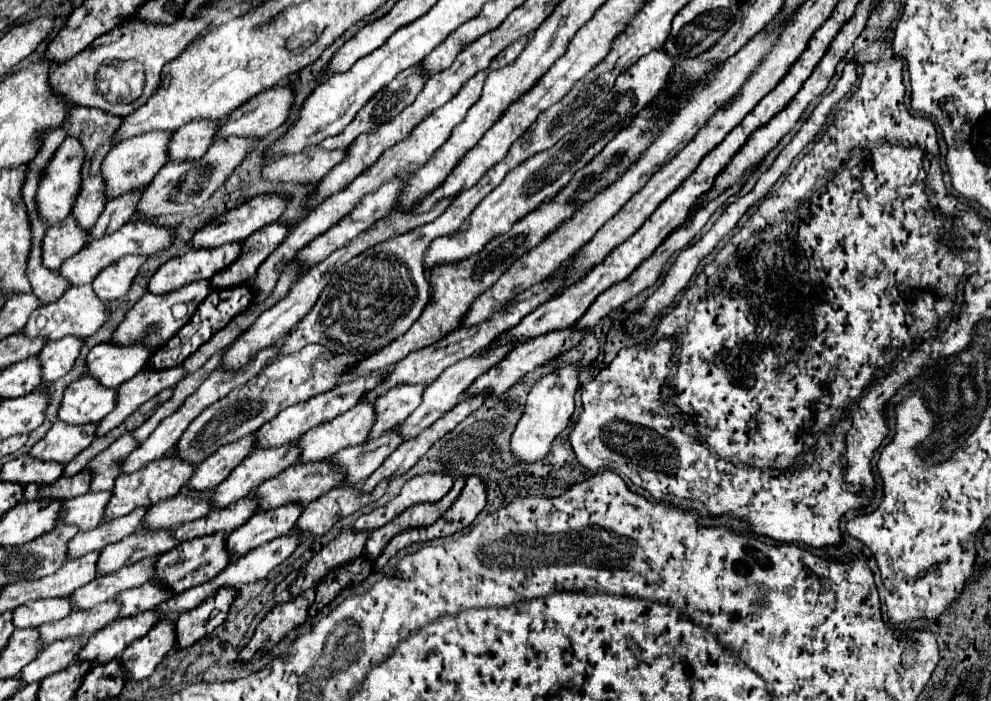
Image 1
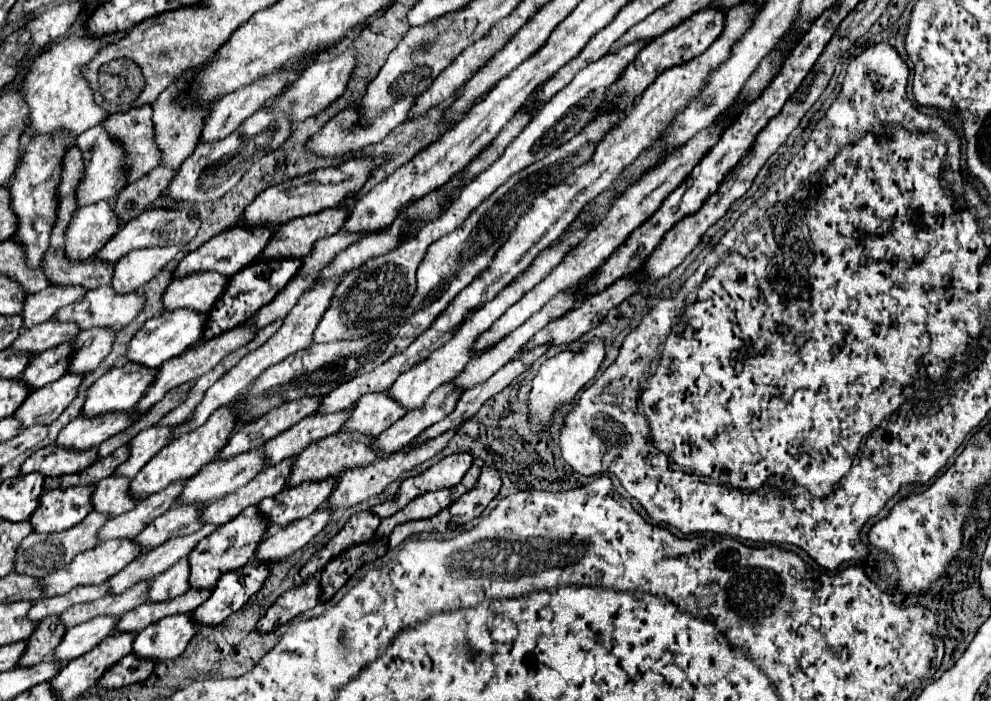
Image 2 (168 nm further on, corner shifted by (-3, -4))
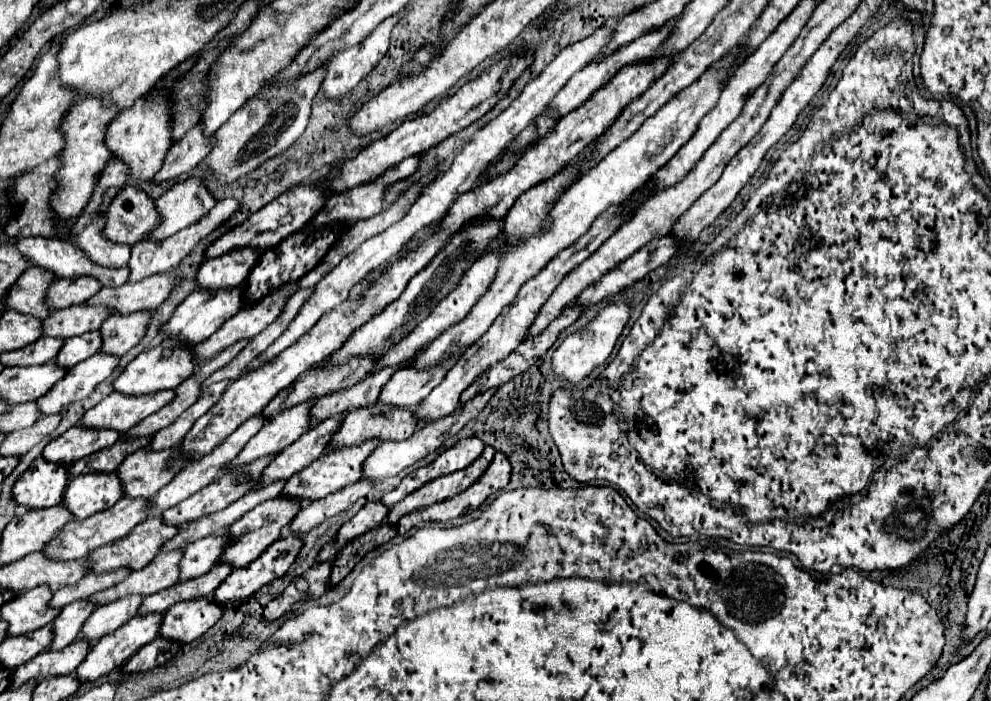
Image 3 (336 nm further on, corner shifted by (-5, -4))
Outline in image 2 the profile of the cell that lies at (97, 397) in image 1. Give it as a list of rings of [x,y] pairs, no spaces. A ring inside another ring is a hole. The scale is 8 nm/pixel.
[[[135,362],[111,368],[89,388],[81,414],[91,418],[105,412],[127,412],[145,396],[155,378],[157,370]]]

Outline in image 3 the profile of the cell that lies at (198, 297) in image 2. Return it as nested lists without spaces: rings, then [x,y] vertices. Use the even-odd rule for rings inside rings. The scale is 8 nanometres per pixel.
[[[243,248],[241,252],[231,252],[219,258],[205,260],[197,270],[197,286],[209,292],[239,288],[247,280],[257,258],[259,252]]]

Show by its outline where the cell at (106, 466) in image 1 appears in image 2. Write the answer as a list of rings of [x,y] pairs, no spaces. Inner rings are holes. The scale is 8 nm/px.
[[[151,426],[147,430],[141,430],[131,442],[131,456],[127,462],[123,462],[117,468],[117,474],[135,478],[137,472],[161,450],[165,448],[173,438],[173,426]]]

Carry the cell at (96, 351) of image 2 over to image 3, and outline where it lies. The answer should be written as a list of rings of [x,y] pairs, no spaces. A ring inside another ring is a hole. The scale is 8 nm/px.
[[[153,310],[147,312],[133,312],[129,316],[109,316],[99,332],[101,332],[101,352],[107,352],[111,356],[123,356],[125,352],[129,352],[143,336],[145,336],[145,328],[149,324],[153,316]]]

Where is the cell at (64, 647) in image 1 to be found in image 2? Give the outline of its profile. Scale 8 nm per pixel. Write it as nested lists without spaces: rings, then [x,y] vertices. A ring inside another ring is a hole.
[[[97,616],[93,620],[77,624],[75,628],[69,628],[67,634],[63,636],[61,644],[57,646],[53,660],[67,664],[73,658],[83,656],[85,652],[93,650],[103,638],[113,634],[117,622],[119,622],[119,618],[115,618],[115,616]]]

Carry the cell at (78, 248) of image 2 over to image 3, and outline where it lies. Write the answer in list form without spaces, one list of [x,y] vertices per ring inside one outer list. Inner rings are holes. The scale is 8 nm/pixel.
[[[125,186],[117,192],[107,208],[103,236],[113,244],[135,244],[149,228],[157,224],[153,200],[135,186]]]

